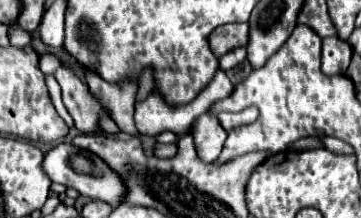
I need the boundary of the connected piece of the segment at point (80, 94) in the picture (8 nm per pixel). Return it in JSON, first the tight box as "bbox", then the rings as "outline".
{"bbox":[54,67,106,133],"outline":[[[58,67],[54,77],[62,87],[62,101],[74,119],[74,127],[80,133],[100,131],[98,129],[98,117],[106,115],[106,111],[90,95],[86,83],[82,81],[82,77],[78,77],[74,67]]]}

